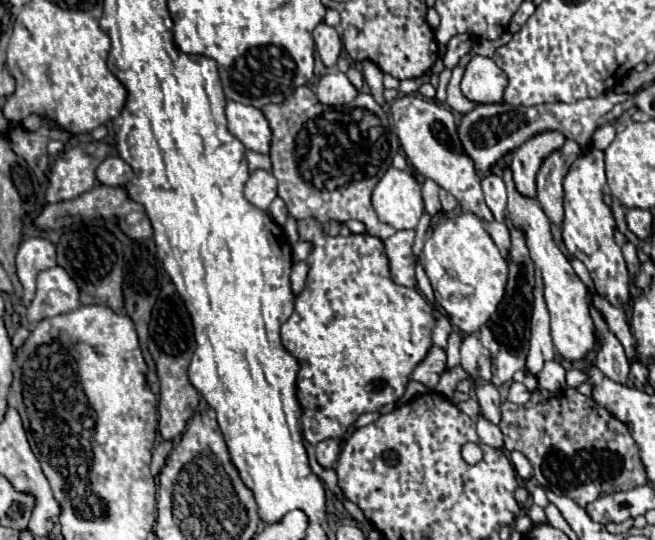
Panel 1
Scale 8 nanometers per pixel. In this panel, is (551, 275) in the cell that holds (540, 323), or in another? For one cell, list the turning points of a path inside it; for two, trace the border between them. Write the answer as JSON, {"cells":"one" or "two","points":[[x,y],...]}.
{"cells":"two","points":[[540,282],[543,286],[545,302],[550,314],[551,336],[555,347],[555,352]]}

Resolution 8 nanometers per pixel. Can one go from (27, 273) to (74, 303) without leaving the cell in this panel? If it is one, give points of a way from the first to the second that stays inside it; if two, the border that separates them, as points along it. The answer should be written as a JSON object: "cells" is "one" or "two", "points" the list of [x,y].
{"cells":"two","points":[[25,309],[27,309],[30,306],[30,303],[34,298],[36,292],[38,273],[41,273],[46,269],[54,268],[57,264]]}

